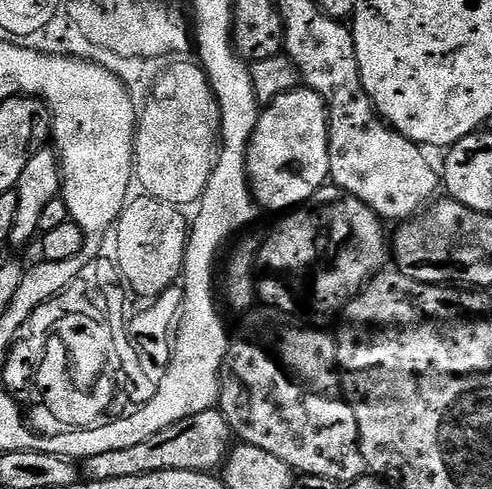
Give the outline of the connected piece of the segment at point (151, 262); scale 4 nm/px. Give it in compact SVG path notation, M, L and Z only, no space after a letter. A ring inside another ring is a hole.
M138 195L125 204L114 227L116 261L127 283L140 295L157 298L175 284L183 272L189 220L167 200Z

